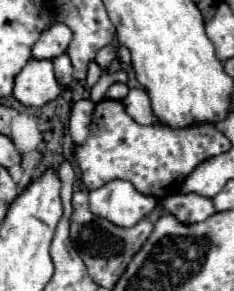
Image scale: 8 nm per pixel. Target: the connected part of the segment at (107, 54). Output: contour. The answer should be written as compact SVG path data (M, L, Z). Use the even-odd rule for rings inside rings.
M104 46L104 48L98 50L98 54L96 54L96 62L98 62L100 68L106 68L114 58L116 58L116 48L114 48L114 46Z

